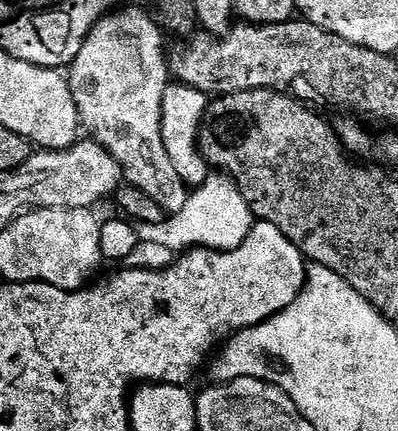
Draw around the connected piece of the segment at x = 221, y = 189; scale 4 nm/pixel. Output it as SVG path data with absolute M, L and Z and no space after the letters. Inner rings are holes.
M213 172L201 185L195 186L188 194L186 207L182 211L171 214L158 223L139 223L135 226L139 244L134 247L126 260L130 269L165 269L171 265L174 255L183 254L189 249L236 249L250 235L254 218L246 199L242 199L242 191L232 182L232 178L219 172Z

